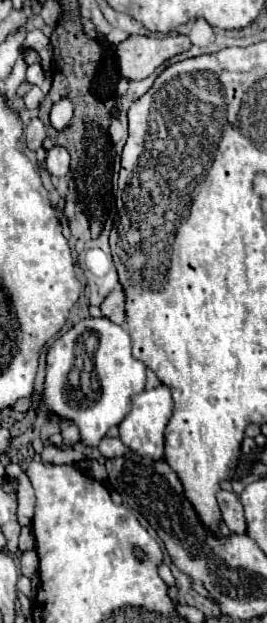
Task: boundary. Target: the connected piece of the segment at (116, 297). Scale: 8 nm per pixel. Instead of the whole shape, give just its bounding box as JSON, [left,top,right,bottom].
[101,291,125,325]

